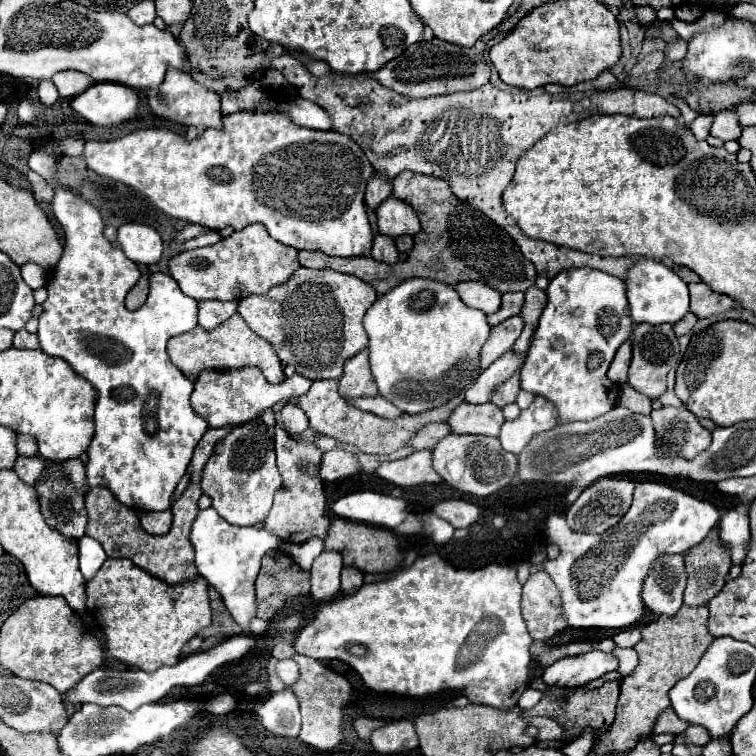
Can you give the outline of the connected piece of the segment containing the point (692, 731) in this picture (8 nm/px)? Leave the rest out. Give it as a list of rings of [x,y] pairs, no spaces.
[[[688,726],[684,732],[686,744],[696,744],[696,746],[706,746],[710,742],[710,734],[702,726]]]

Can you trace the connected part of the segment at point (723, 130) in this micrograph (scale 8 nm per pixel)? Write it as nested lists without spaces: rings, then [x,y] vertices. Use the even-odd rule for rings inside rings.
[[[734,110],[714,114],[714,132],[710,132],[710,134],[718,136],[724,142],[726,140],[738,140],[738,136],[742,134],[742,126],[740,126]]]

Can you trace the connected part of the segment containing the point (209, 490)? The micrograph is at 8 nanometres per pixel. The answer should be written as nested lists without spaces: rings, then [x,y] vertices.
[[[262,422],[236,426],[222,442],[218,442],[202,470],[200,482],[202,492],[212,498],[212,508],[234,526],[254,526],[264,522],[280,484],[282,476],[276,468],[274,428],[268,428]]]

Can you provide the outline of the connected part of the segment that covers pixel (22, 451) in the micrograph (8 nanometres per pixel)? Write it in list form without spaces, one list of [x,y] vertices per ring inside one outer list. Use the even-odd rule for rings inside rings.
[[[18,434],[18,454],[20,456],[36,456],[38,454],[38,444],[32,436],[26,434]]]

